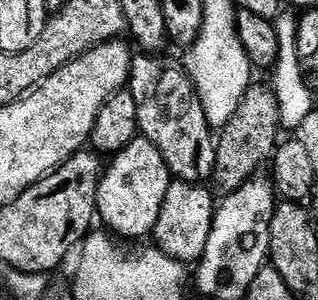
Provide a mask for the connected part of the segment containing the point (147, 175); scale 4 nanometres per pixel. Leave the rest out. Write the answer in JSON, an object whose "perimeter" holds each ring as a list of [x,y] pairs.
{"perimeter":[[[138,136],[126,148],[122,148],[120,153],[107,163],[102,177],[96,187],[96,213],[99,221],[104,221],[116,234],[121,234],[124,238],[148,238],[152,229],[158,224],[158,212],[162,212],[162,204],[166,200],[168,186],[174,181],[174,175],[169,170],[162,152],[149,138]]]}

